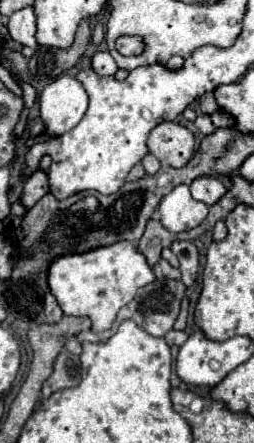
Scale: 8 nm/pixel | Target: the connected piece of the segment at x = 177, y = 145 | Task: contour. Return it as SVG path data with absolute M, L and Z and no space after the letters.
M163 121L151 131L147 147L161 163L183 167L195 153L195 137L187 127L175 121Z

